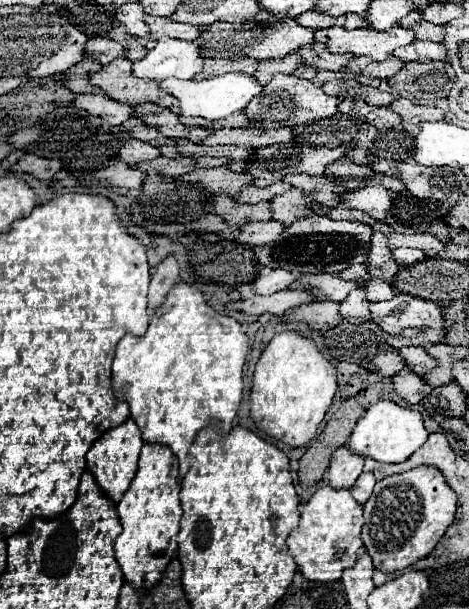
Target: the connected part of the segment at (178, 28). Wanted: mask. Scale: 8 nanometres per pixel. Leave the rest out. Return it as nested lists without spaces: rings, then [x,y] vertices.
[[[148,16],[146,18],[152,38],[184,38],[184,40],[196,40],[200,32],[204,32],[204,26],[188,26],[180,22],[172,22],[170,18],[160,18],[160,16]]]

